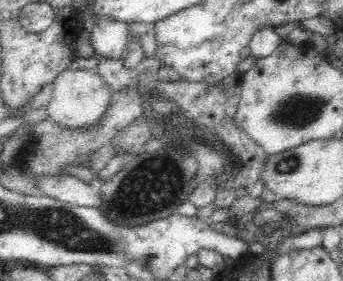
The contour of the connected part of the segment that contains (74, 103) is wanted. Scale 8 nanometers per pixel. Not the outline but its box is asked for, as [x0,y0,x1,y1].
[47,68,112,128]

